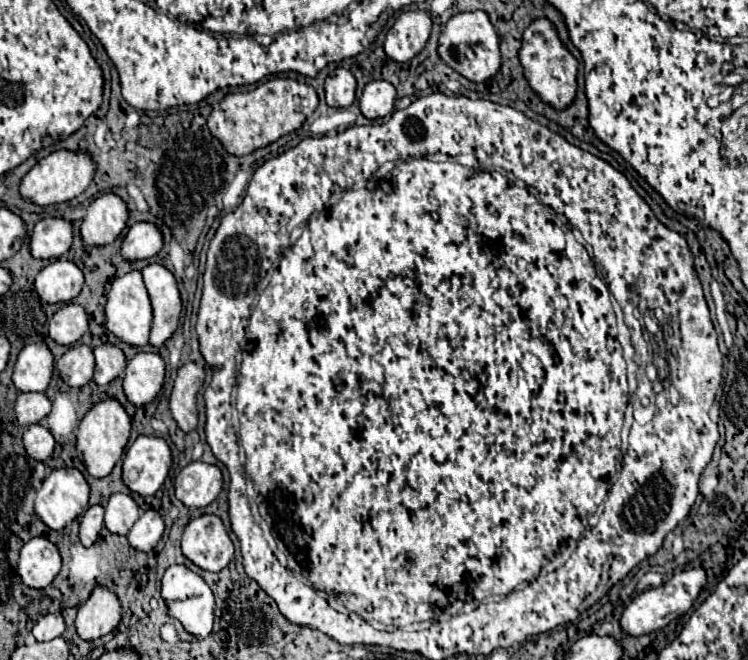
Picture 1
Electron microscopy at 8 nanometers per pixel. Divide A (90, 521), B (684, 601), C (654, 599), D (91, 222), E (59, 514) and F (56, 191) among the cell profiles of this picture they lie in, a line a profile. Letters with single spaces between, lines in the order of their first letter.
A
B C
D
E
F

